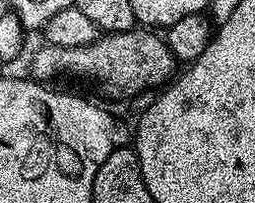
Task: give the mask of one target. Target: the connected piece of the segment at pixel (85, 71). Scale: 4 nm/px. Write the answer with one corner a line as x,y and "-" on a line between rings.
135,28
119,34
103,33
93,42
85,42
83,46
42,44
30,62
29,73
38,80
62,78
65,74
70,78
87,78
102,86
103,92
114,98
134,98
153,86
161,87
169,83
176,74
174,66
176,67
176,60
161,33

